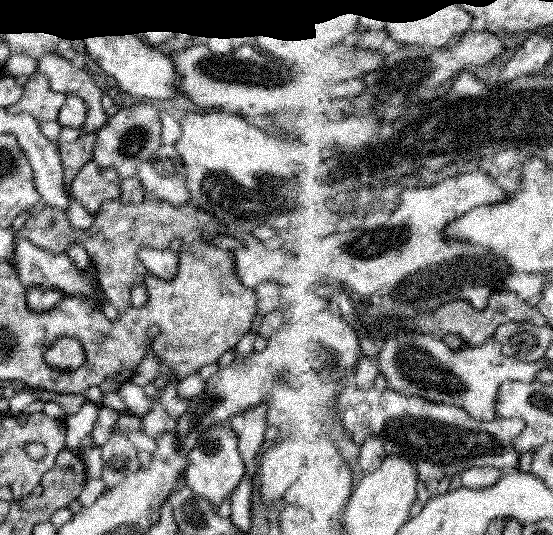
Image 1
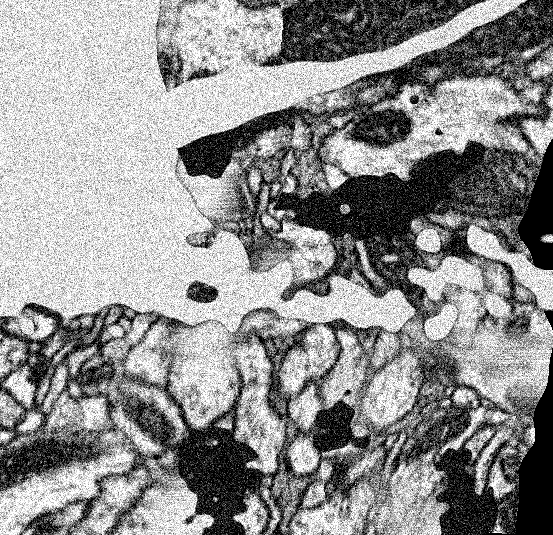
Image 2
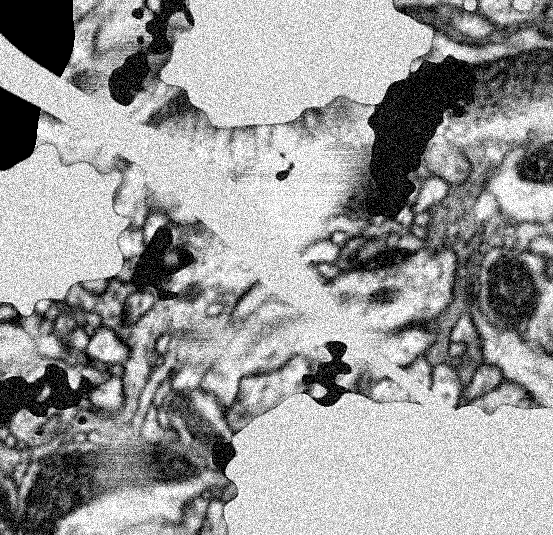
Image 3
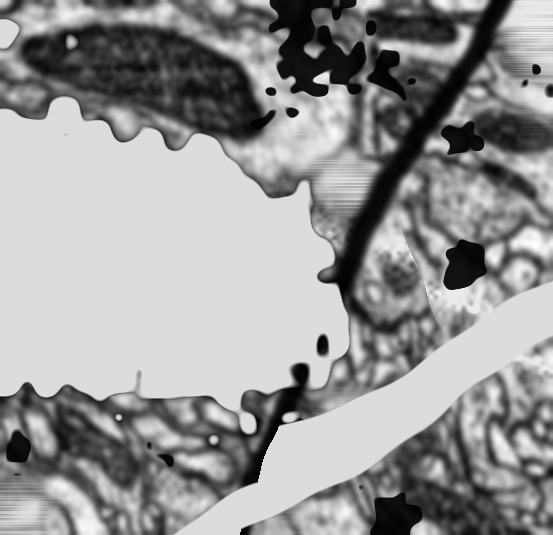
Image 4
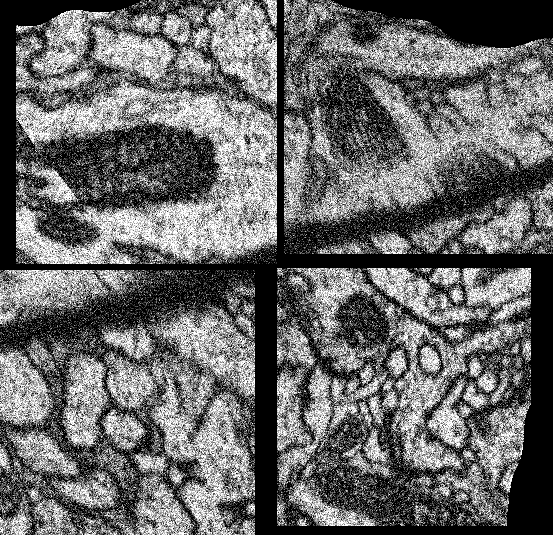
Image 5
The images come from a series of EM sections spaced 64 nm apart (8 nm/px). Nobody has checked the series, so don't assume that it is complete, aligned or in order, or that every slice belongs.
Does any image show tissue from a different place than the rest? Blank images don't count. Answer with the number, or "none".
none

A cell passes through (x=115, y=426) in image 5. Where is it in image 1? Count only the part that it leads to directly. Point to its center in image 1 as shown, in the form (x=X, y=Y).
(x=296, y=522)

